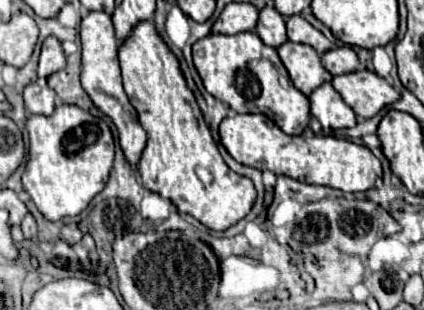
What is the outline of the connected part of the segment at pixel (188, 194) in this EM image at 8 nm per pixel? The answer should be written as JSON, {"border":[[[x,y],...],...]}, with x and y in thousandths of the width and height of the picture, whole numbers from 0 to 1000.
{"border":[[[335,71],[316,90],[307,123],[283,142],[283,213],[288,213],[288,258],[292,290],[311,329],[311,342],[325,361],[330,400],[349,426],[349,465],[335,490],[335,510],[325,523],[330,587],[354,619],[377,626],[382,639],[396,639],[425,684],[458,697],[472,710],[486,735],[524,748],[542,729],[561,723],[599,665],[604,652],[604,606],[594,581],[557,561],[538,542],[538,529],[524,516],[514,471],[495,432],[495,413],[486,406],[476,361],[462,335],[458,303],[443,290],[434,245],[425,232],[425,206],[415,181],[396,161],[396,148],[373,116],[358,71]]]}

